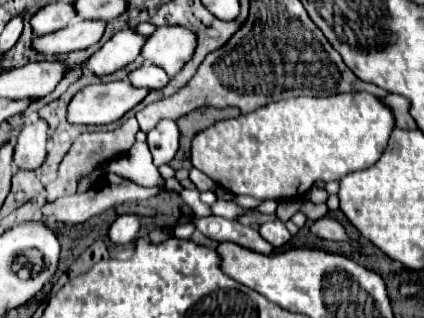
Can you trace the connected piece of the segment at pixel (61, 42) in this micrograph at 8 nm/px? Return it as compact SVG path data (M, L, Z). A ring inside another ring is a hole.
M72 19L68 27L54 31L50 35L34 37L32 49L40 55L62 57L72 51L88 49L90 45L98 43L104 33L104 23L84 23L84 19Z

